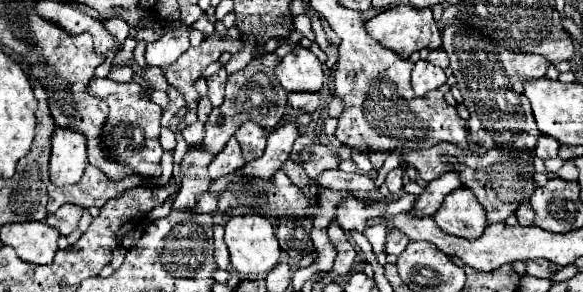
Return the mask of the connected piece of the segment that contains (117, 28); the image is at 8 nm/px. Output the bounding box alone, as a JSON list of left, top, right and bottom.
[106,17,130,45]

